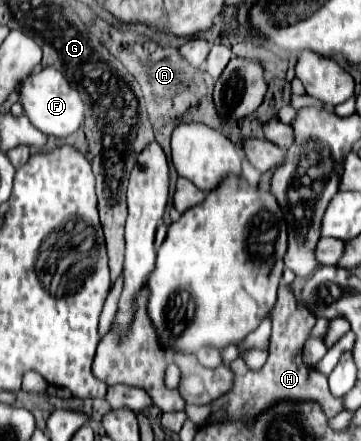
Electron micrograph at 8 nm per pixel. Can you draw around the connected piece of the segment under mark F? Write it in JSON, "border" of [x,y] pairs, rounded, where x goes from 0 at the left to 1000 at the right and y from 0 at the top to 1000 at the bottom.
{"border":[[[125,152],[108,166],[75,170],[75,179],[64,179],[64,188],[53,197],[53,224],[58,224],[64,252],[80,265],[80,274],[125,306],[175,315],[175,311],[191,311],[202,297],[213,297],[219,283],[230,279],[235,238],[213,211],[213,202],[202,202],[191,193],[191,184],[180,179],[180,170],[169,170],[147,152]]]}

